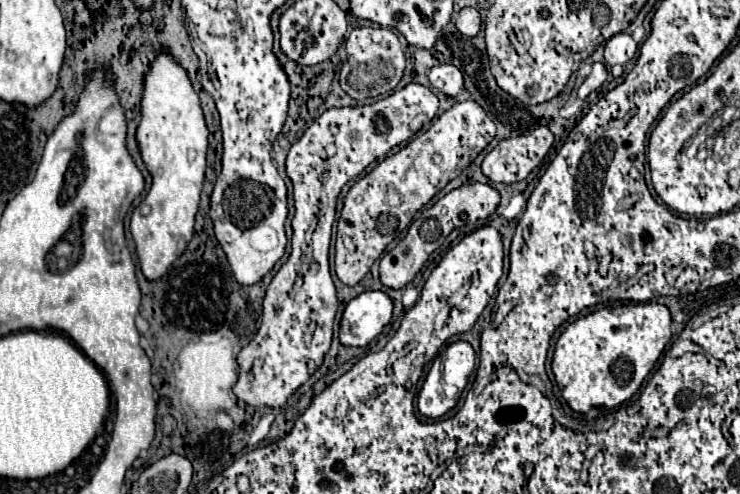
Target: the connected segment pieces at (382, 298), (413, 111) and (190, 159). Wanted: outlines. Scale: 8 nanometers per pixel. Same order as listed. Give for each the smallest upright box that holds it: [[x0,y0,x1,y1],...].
[[339,291,393,347],[233,83,439,409],[131,55,209,281]]

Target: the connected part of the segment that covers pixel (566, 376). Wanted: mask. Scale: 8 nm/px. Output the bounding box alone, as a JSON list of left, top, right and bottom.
[553,303,671,413]

